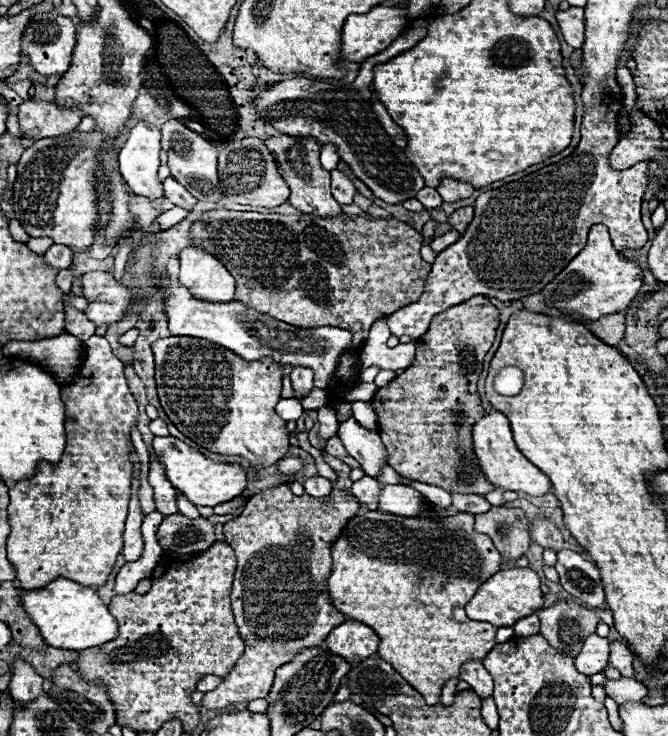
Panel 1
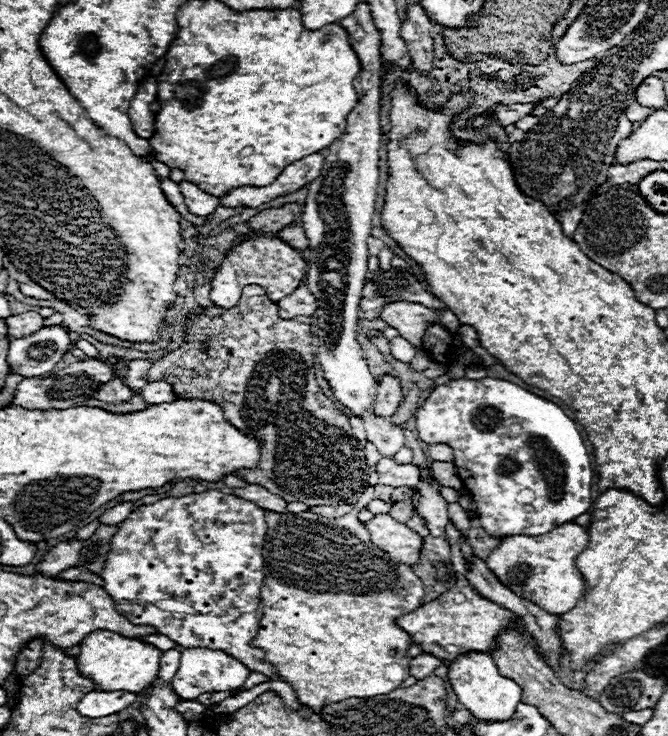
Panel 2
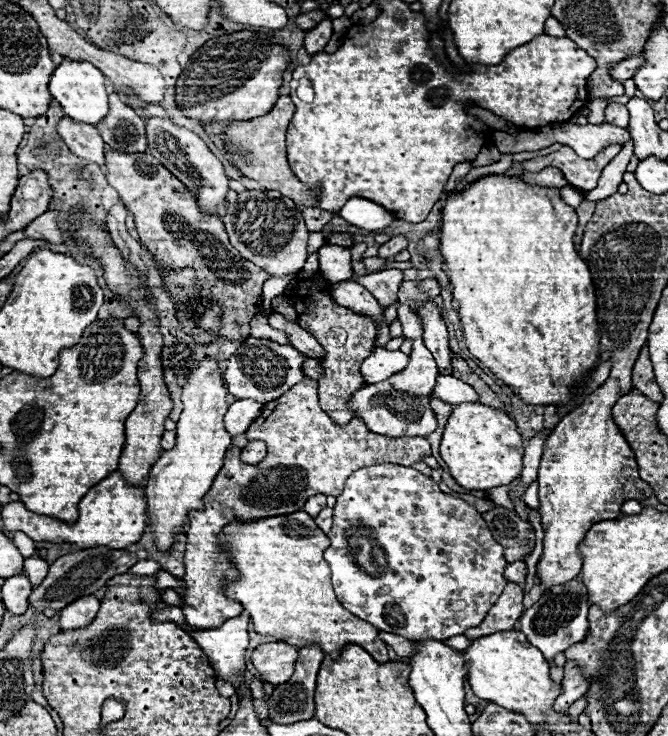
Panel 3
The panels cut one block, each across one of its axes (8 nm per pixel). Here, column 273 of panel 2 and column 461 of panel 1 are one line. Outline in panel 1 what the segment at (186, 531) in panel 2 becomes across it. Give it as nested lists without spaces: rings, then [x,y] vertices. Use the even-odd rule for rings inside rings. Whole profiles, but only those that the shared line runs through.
[[[468,660],[462,664],[460,668],[460,680],[468,682],[470,688],[480,696],[480,698],[488,698],[492,696],[492,676],[488,674],[488,670],[482,666],[480,660]]]

